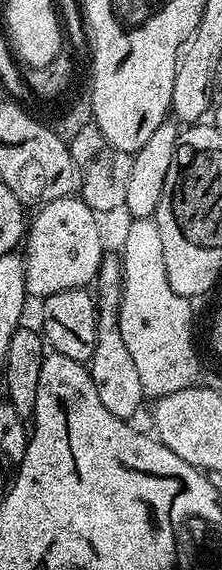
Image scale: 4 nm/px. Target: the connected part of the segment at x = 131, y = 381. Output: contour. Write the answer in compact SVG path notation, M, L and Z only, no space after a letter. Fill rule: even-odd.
M104 254L99 274L97 276L97 288L93 298L95 310L99 317L97 325L97 345L93 349L93 357L89 364L89 370L93 377L93 385L97 385L97 397L101 397L101 405L113 413L118 419L134 420L139 406L145 402L141 376L137 374L137 368L133 362L133 356L125 346L125 340L121 337L119 328L119 306L123 296L123 261L118 254Z

